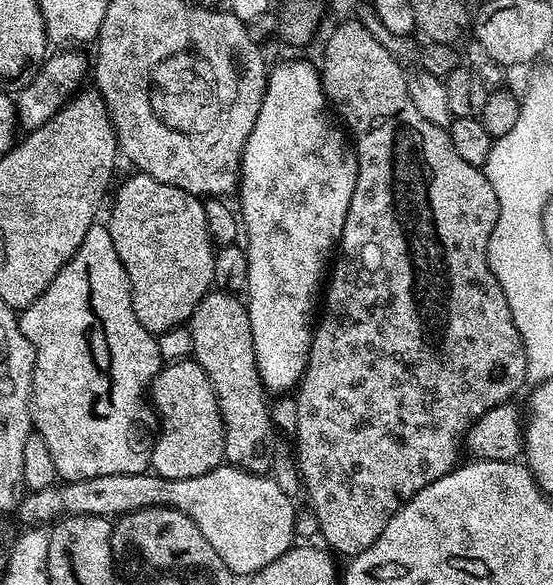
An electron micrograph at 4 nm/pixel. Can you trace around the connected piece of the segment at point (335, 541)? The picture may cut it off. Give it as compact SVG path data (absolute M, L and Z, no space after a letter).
M346 19L338 23L334 34L327 39L322 51L320 76L327 102L344 125L346 120L345 128L352 138L352 148L358 159L358 178L352 191L352 203L348 203L348 219L344 219L340 242L342 258L334 269L334 278L331 281L329 278L324 293L326 306L323 309L321 306L320 316L313 326L308 363L302 380L296 386L298 426L292 435L293 440L298 440L298 469L302 472L302 481L306 484L314 517L318 520L318 529L327 542L322 541L335 554L343 553L346 559L353 559L372 547L380 531L384 531L388 519L392 519L402 505L436 479L451 473L459 464L458 449L460 453L460 446L474 421L497 405L507 404L513 398L510 396L521 385L527 384L526 348L520 331L516 331L508 299L504 299L504 291L496 275L492 275L492 267L488 263L488 243L498 218L496 191L492 191L492 183L479 166L460 159L456 147L452 147L449 132L443 126L428 123L428 119L420 115L416 103L412 103L412 95L408 93L407 70L402 70L401 63L382 46L381 39L374 37L368 26L354 20Z

